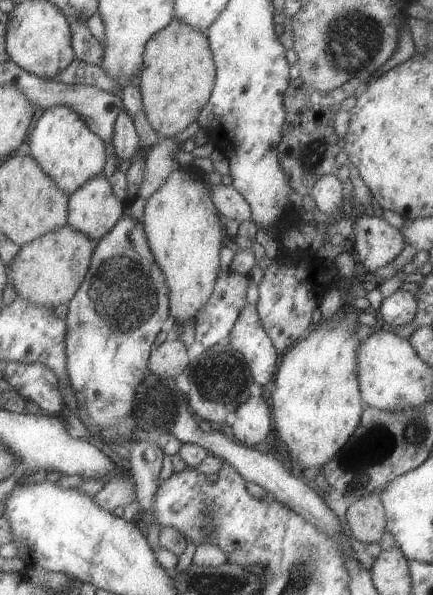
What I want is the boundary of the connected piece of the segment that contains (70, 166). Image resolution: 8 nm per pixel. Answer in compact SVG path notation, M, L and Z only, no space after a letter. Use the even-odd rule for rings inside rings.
M53 105L32 123L28 132L30 157L40 169L67 196L72 195L84 182L102 173L105 163L105 144L96 137L76 112L65 105Z

